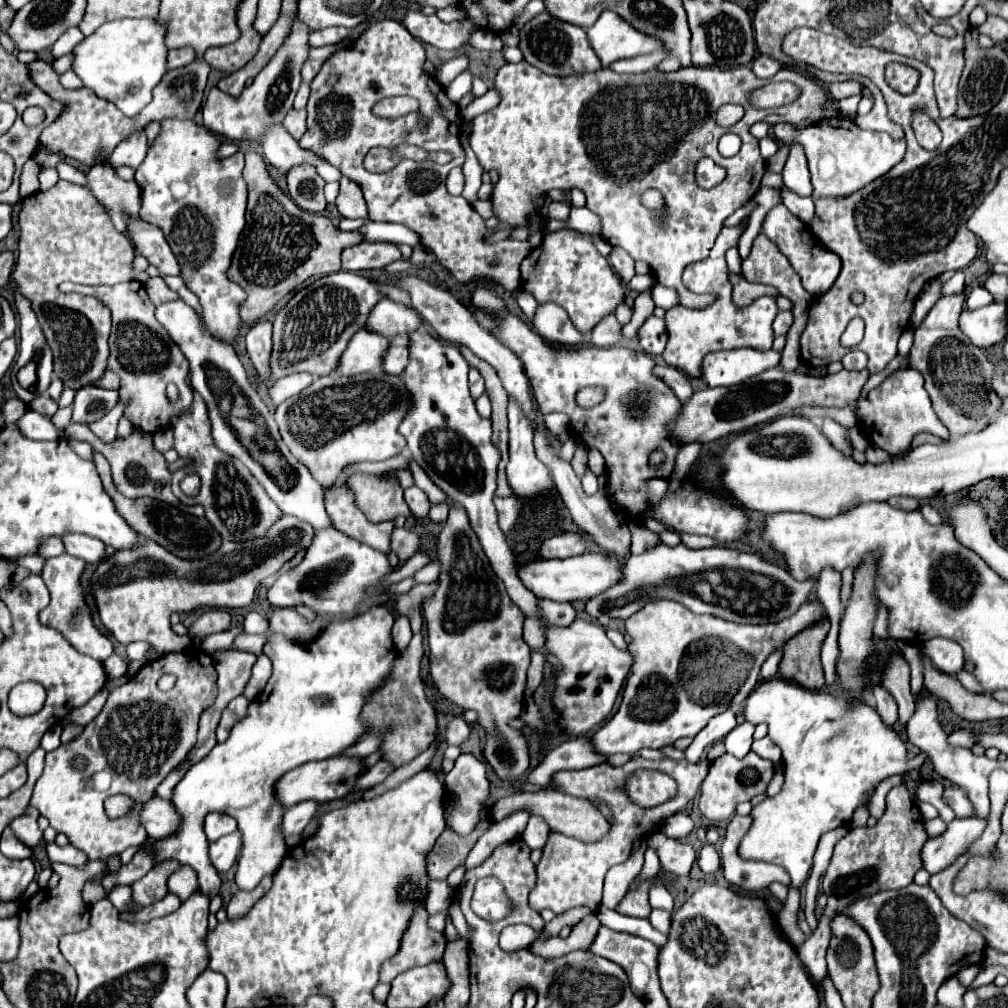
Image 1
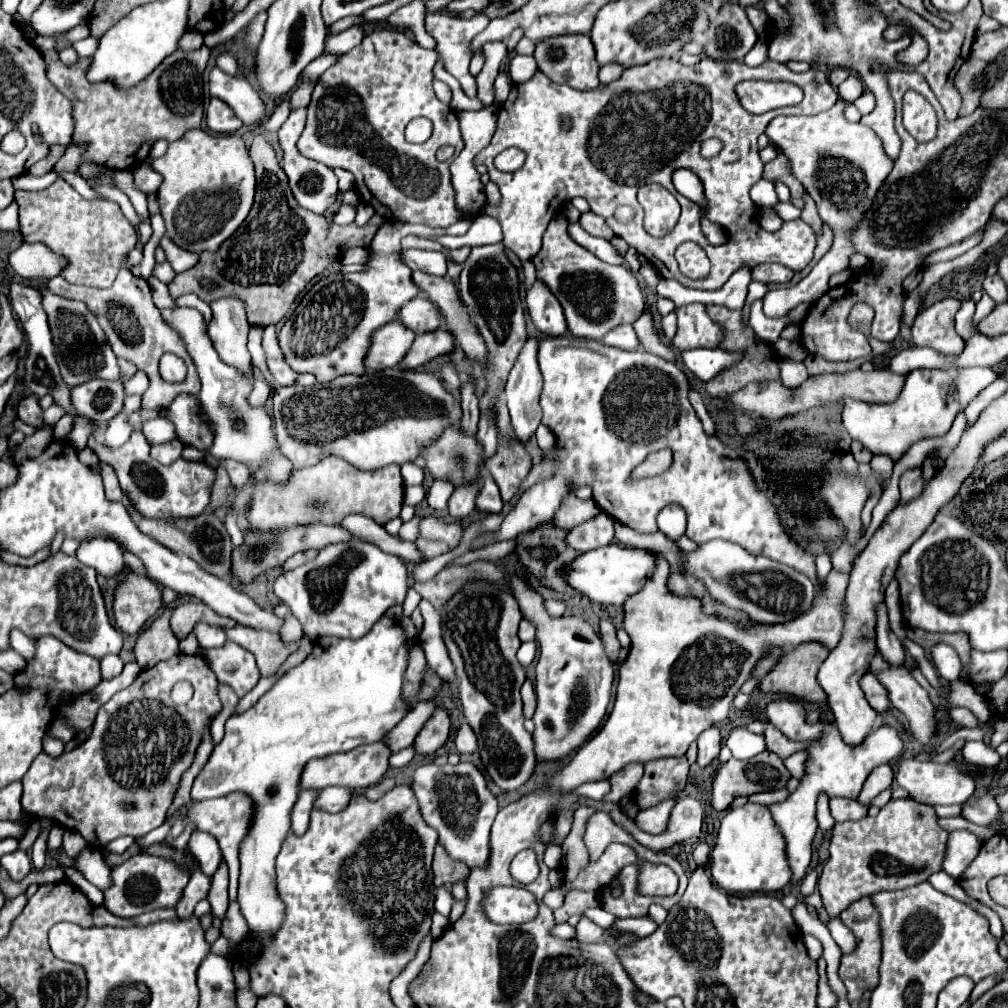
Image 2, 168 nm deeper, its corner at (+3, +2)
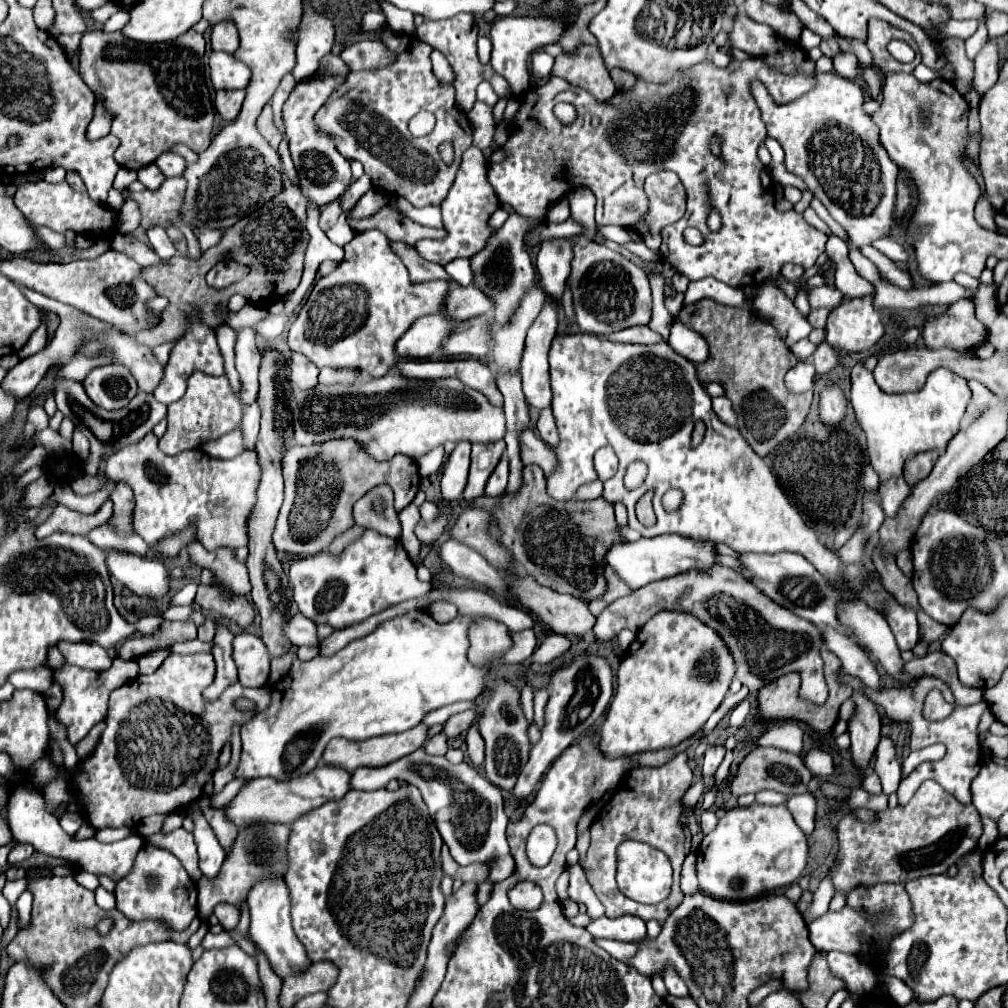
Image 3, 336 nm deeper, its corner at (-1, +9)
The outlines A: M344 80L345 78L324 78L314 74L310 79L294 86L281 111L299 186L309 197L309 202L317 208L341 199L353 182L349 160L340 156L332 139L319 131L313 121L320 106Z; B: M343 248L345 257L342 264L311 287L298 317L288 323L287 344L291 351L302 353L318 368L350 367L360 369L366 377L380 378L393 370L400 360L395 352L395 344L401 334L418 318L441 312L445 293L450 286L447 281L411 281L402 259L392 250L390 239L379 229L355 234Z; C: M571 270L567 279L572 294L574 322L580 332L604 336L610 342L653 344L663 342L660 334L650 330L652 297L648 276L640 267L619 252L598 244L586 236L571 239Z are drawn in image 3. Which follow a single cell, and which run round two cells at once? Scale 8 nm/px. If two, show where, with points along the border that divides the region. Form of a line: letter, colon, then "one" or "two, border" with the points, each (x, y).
A: one
B: one
C: two, border (646, 326), (644, 324), (635, 324), (631, 327), (615, 331), (607, 338)

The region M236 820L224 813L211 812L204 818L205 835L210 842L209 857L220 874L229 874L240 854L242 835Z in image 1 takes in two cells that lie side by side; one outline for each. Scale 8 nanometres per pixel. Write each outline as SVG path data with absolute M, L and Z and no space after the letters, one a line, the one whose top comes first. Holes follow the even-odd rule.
M211 812L204 818L204 831L210 843L216 842L222 836L232 834L237 829L236 820L227 814Z
M237 830L210 843L209 857L220 874L229 874L231 867L236 863L242 845L241 837L240 831Z

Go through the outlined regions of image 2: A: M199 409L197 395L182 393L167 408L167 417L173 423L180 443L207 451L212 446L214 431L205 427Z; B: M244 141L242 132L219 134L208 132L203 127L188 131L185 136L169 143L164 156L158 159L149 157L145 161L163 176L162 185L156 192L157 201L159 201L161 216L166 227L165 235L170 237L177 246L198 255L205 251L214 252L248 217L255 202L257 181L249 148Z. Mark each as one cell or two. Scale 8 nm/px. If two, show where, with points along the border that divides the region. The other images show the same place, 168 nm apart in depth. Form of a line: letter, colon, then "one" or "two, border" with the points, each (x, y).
A: one
B: one

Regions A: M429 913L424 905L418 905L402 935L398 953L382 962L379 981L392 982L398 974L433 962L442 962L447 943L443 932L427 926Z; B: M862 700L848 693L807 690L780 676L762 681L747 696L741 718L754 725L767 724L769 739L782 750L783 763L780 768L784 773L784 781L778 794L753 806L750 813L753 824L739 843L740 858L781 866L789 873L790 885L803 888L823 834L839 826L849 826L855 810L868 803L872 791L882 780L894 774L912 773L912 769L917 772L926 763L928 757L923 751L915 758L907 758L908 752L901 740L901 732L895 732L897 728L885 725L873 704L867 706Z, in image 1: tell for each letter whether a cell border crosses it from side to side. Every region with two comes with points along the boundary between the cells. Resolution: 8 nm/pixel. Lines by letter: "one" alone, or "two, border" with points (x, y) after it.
A: one
B: one

